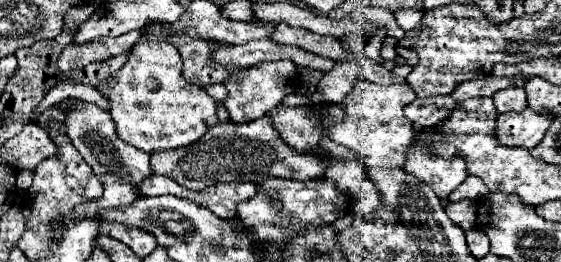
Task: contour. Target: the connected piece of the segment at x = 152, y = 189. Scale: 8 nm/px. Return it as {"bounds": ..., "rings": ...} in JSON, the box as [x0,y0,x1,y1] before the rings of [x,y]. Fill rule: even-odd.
{"bounds":[140,175,188,199],"rings":[[[150,175],[140,183],[140,195],[152,197],[152,195],[176,195],[186,199],[188,191],[184,187],[180,187],[176,181],[164,177],[164,175]]]}

